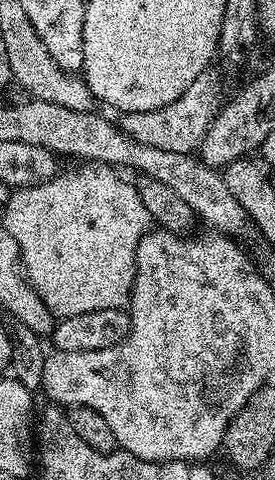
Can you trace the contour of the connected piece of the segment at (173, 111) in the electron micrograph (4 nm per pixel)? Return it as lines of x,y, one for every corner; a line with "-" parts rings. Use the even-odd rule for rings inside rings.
210,67
202,71
175,99
175,103
167,103
167,107
159,107
155,111
143,111
142,113
126,113
119,121
119,127
130,137
134,137
139,143
147,147
159,147
163,151
175,151
176,153
193,153
200,150
201,141
207,135
209,124
214,116
220,112
223,106
221,99
221,77

